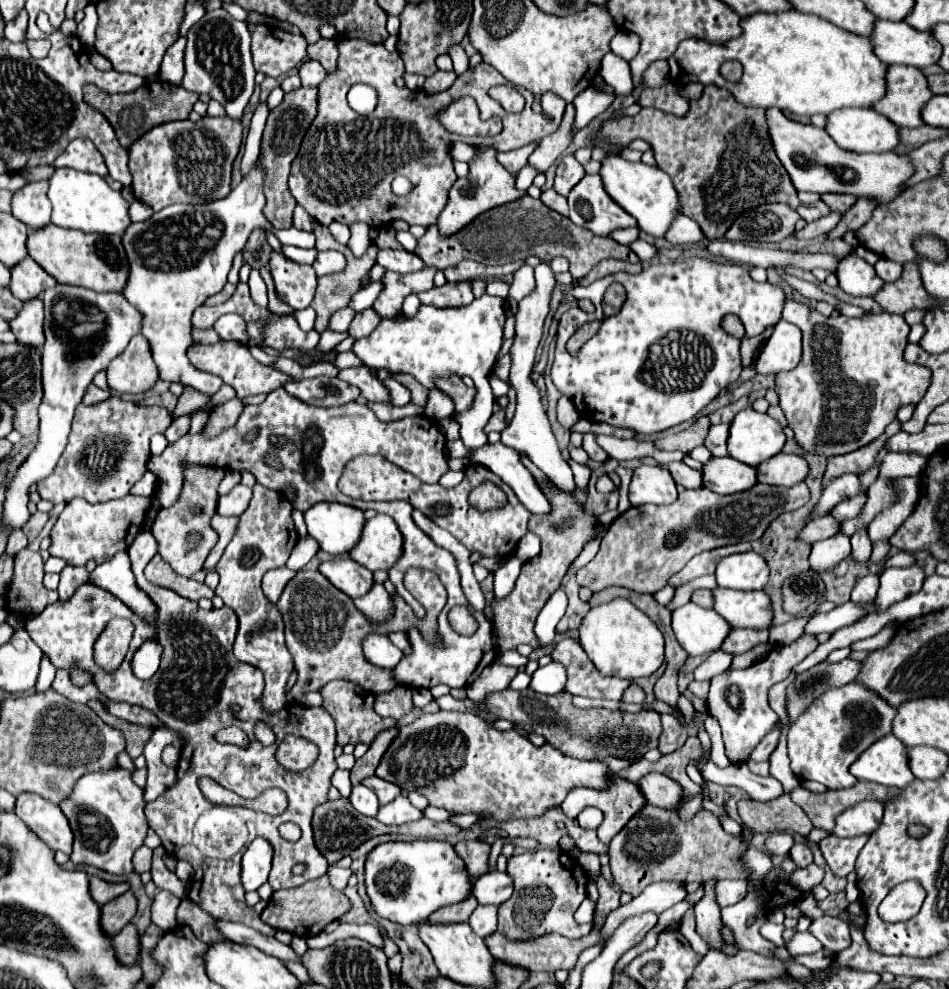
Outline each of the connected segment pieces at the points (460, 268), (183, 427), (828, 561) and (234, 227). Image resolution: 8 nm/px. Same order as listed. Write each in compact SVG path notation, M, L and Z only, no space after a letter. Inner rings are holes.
M460 262L452 268L444 270L444 276L448 282L460 282L460 280L486 280L486 278L502 278L506 274L514 274L520 266L524 266L524 262L514 262L514 264L506 264L506 266L484 266L478 262Z
M180 416L180 418L176 418L176 420L168 426L168 430L164 432L164 436L166 436L168 444L172 444L172 442L176 442L178 438L182 438L188 430L190 430L190 416Z
M838 532L828 540L820 540L812 544L810 566L812 570L828 570L828 568L834 568L848 554L850 554L850 538Z
M254 164L250 174L222 200L208 204L174 204L160 212L154 212L148 220L130 224L122 234L122 246L130 264L128 286L124 286L124 298L142 314L142 336L148 340L152 358L158 366L162 380L180 382L206 394L216 394L224 384L222 378L196 370L186 350L192 346L192 312L202 306L210 296L218 294L232 268L232 258L240 252L254 228L270 230L282 244L300 248L314 248L314 232L300 232L296 228L275 229L262 214L264 208L264 168ZM214 220L222 222L222 236L210 250L210 226Z

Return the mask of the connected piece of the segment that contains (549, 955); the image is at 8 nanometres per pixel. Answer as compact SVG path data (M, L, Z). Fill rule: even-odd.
M594 916L594 930L586 938L578 938L578 940L562 938L560 934L546 934L546 936L540 936L540 938L534 938L532 942L508 942L508 938L504 938L504 934L494 932L484 942L486 942L490 954L496 960L510 962L510 964L516 964L516 966L524 966L526 970L556 972L556 970L572 970L576 960L578 960L578 956L580 956L580 952L584 948L590 948L590 946L596 946L596 944L604 944L606 938L602 938L602 926L596 924L596 916Z

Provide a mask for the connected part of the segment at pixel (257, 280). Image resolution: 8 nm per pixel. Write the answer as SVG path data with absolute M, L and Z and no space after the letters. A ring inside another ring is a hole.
M252 268L250 272L250 280L248 280L248 286L250 286L250 292L252 292L252 298L256 298L254 302L258 302L260 306L268 306L268 290L266 290L266 284L258 272L258 268Z

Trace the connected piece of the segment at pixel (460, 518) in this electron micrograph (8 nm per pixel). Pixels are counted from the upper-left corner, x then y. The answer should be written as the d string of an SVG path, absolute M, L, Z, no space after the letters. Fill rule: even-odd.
M362 454L362 456L352 458L346 464L346 468L338 480L338 488L346 496L360 498L360 500L408 500L416 510L426 514L440 528L448 530L470 552L482 552L484 556L496 556L502 560L514 554L518 540L528 532L526 524L528 524L528 518L532 516L526 510L526 506L516 498L514 490L506 482L502 482L496 474L492 474L488 468L484 468L480 464L470 464L466 470L466 478L456 488L442 488L440 484L420 482L416 476L404 472L396 464L388 462L384 456ZM486 480L494 480L506 492L508 506L504 506L496 512L482 512L480 514L480 512L474 512L472 508L468 508L468 494L474 486L478 486Z

